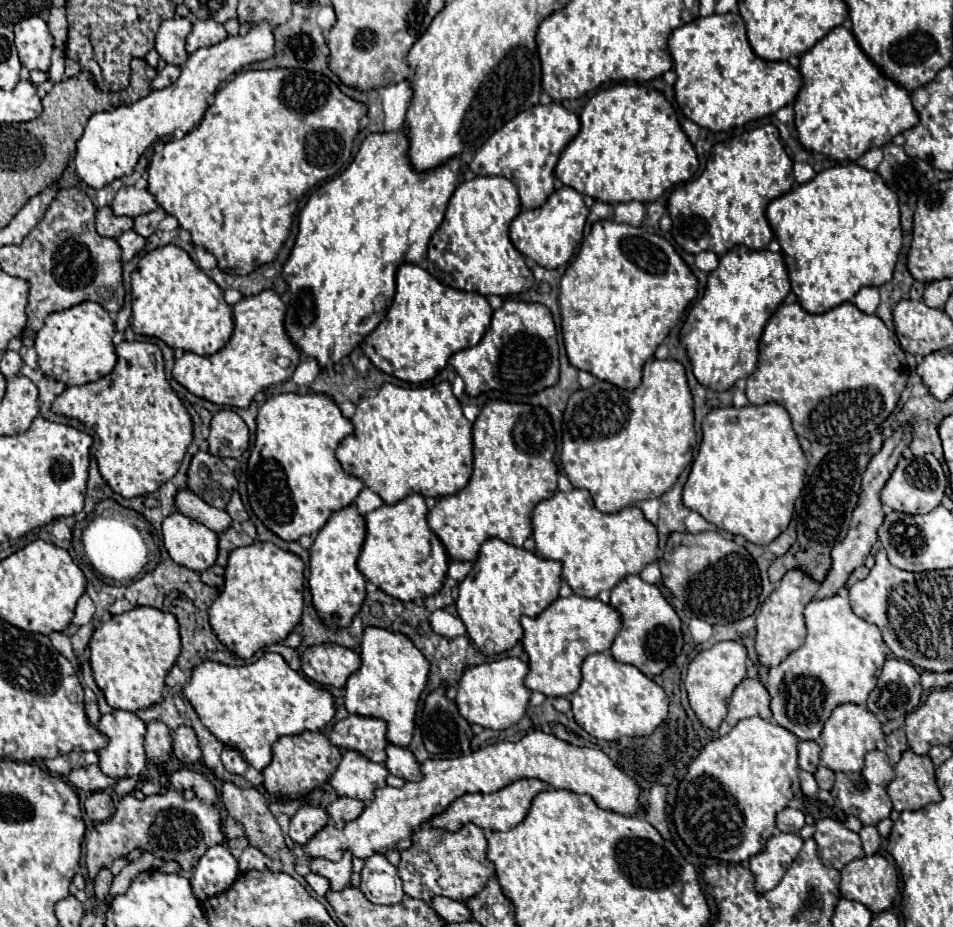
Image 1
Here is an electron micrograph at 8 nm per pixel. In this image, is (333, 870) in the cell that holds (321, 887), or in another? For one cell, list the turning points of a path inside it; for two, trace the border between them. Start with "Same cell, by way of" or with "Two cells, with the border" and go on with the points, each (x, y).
Two cells, with the border (311, 872), (317, 873), (318, 875), (322, 875), (322, 877), (328, 879), (328, 881), (330, 882), (331, 890)

